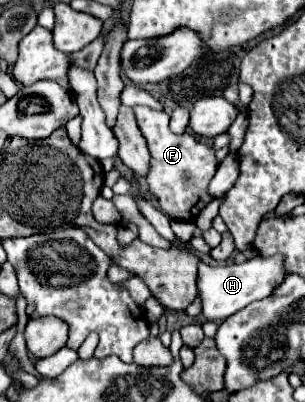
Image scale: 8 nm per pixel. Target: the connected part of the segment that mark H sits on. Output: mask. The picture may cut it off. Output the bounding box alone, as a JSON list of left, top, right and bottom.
[198,255,286,321]

